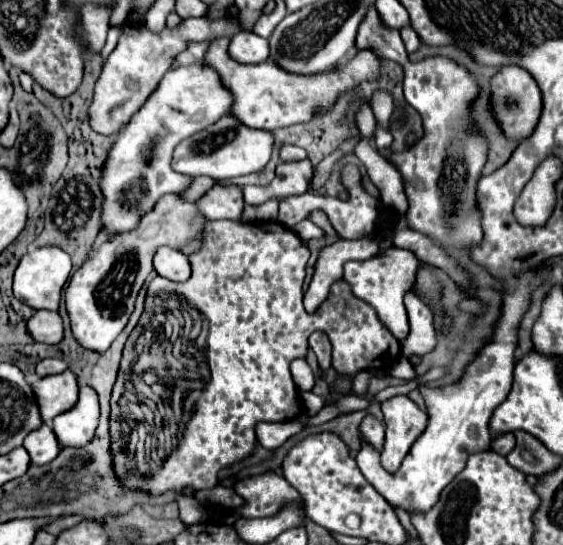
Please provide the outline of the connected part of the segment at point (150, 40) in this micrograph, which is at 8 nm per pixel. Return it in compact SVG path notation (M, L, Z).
M209 16L189 18L189 20L183 20L175 30L165 28L161 34L153 34L145 26L139 30L137 28L125 30L119 44L109 54L109 58L103 66L103 72L95 84L93 104L89 106L91 126L99 134L105 134L105 136L117 134L119 128L123 124L127 124L127 120L131 120L131 116L135 112L139 112L139 108L155 92L155 88L159 86L165 72L173 66L173 60L177 58L177 54L181 54L187 48L189 40L199 42L199 40L213 40L213 38L221 38L221 36L231 38L241 30L243 28L239 22L239 16L237 18L227 16L227 18L215 18L215 20L213 18L209 20Z

